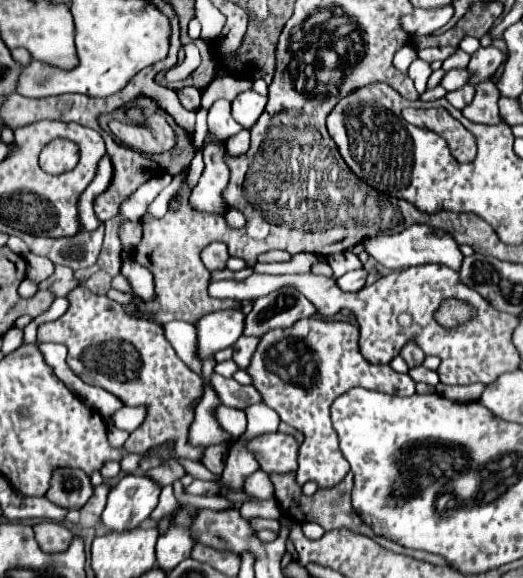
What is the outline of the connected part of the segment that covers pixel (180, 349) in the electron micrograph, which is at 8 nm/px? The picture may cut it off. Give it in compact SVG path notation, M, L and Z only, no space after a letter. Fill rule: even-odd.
M170 322L168 326L164 326L164 330L166 330L166 338L174 346L174 350L182 356L182 362L188 368L192 366L194 372L200 374L202 362L194 354L194 344L196 344L196 330L194 330L194 326L188 324L188 322Z

